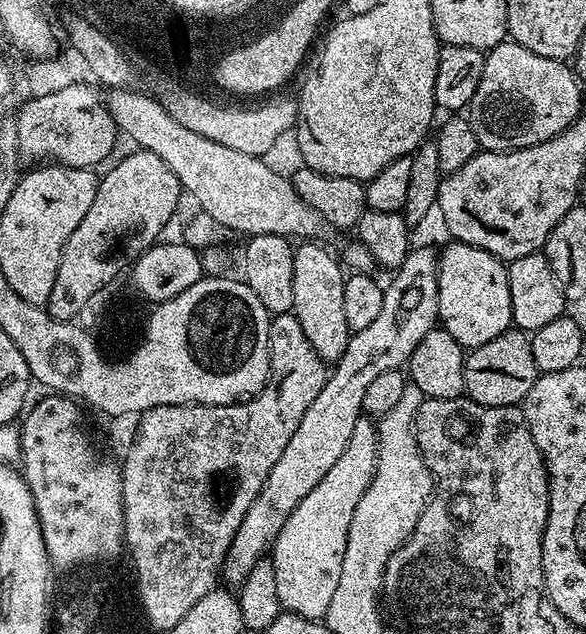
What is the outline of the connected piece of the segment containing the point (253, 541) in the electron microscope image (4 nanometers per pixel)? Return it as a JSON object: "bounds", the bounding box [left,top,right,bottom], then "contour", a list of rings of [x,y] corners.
{"bounds":[224,246,439,585],"contour":[[[414,246],[403,261],[403,265],[398,267],[390,278],[394,279],[385,287],[383,310],[380,311],[379,317],[375,317],[375,321],[371,321],[371,325],[367,325],[367,329],[350,334],[347,349],[343,349],[343,357],[339,357],[335,366],[328,372],[319,397],[315,397],[315,401],[311,401],[307,413],[303,413],[303,421],[299,421],[299,429],[295,429],[295,437],[291,437],[291,441],[287,441],[287,449],[283,449],[283,457],[279,457],[279,461],[275,461],[275,469],[271,469],[259,497],[255,499],[251,509],[247,509],[247,513],[243,517],[243,525],[239,525],[239,529],[235,533],[235,541],[231,541],[231,549],[225,558],[224,582],[226,579],[227,582],[234,583],[234,585],[244,583],[247,573],[251,573],[251,569],[256,565],[258,559],[262,558],[264,551],[261,550],[264,547],[266,550],[277,538],[287,517],[291,517],[291,513],[297,508],[299,501],[303,501],[303,497],[307,497],[307,493],[311,493],[311,489],[315,489],[315,485],[319,485],[319,481],[323,481],[323,477],[327,477],[327,469],[331,469],[331,465],[335,465],[335,461],[339,461],[343,449],[347,449],[347,441],[351,441],[355,421],[362,418],[363,392],[367,389],[367,385],[371,385],[371,380],[379,377],[379,373],[404,368],[408,364],[411,353],[415,353],[415,345],[419,345],[419,341],[423,341],[423,337],[427,337],[427,333],[438,326],[438,262],[439,255],[436,250],[433,252],[429,247]]]}

